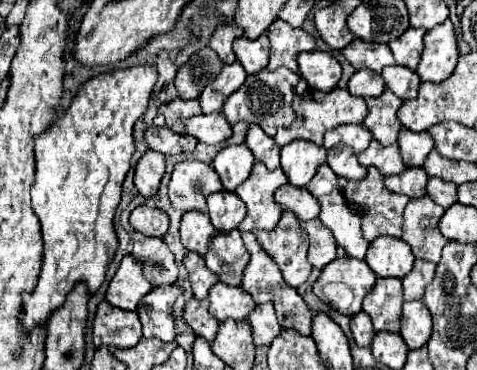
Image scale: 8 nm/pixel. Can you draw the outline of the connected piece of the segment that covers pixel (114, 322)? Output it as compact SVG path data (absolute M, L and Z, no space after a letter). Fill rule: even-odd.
M105 300L99 302L97 312L95 312L95 320L93 320L93 344L95 344L95 348L99 348L101 344L105 344L109 348L131 348L139 342L139 338L141 338L141 322L137 318L137 312L115 308Z

